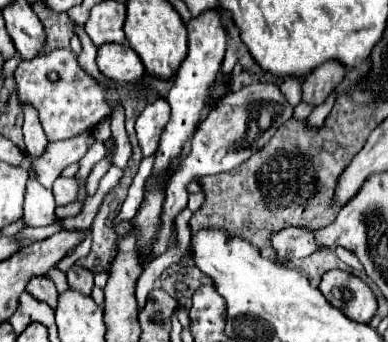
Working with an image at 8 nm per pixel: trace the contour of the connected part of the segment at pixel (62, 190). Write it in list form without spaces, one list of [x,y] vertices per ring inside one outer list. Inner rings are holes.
[[[59,176],[53,184],[52,193],[56,206],[65,206],[77,197],[79,182],[74,177]]]

